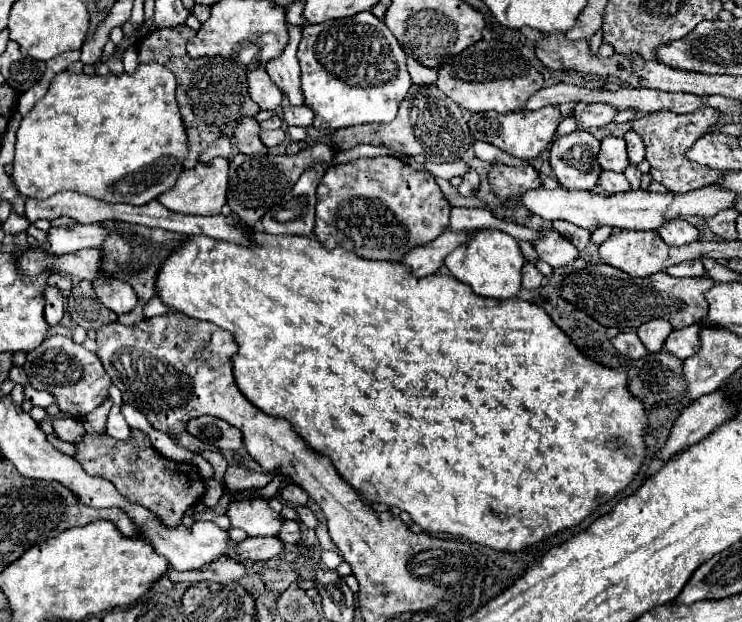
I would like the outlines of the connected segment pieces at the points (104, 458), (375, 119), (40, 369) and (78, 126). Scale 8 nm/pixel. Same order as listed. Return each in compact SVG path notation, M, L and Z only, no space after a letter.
M135 429L131 439L127 441L117 441L107 433L87 433L77 445L75 459L83 465L89 475L113 481L113 485L119 487L121 495L125 495L131 503L147 507L149 511L159 515L161 521L169 527L179 525L179 519L185 515L185 511L203 497L203 481L195 475L195 467L165 459L151 447L149 439Z
M369 11L319 25L305 25L297 59L301 65L303 103L315 111L315 119L311 125L317 129L343 129L365 123L389 123L395 119L399 103L405 99L411 87L405 51L399 47L395 35L387 29L387 25Z
M53 335L47 337L37 349L27 353L27 361L23 365L29 383L39 389L47 391L55 397L55 403L59 405L63 415L85 419L87 413L95 411L109 395L111 377L105 373L99 357L93 351L87 351L83 345L75 343L69 337Z
M159 63L139 65L133 75L85 75L63 71L55 75L49 91L21 119L15 133L15 159L11 181L21 195L47 199L57 191L75 191L107 203L143 205L169 191L183 171L187 135L175 99L175 75Z

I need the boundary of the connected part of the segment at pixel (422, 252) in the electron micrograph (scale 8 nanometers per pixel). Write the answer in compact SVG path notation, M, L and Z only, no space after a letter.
M445 231L439 235L439 239L413 247L407 255L403 255L401 263L411 269L411 275L415 277L427 277L435 273L449 251L459 247L459 243L465 243L471 235L467 231Z

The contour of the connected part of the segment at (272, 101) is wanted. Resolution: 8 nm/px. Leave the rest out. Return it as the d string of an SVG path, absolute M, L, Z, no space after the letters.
M253 69L247 71L247 85L249 85L249 95L251 99L261 107L261 109L277 109L283 101L283 93L275 83L271 83L267 71L263 69Z

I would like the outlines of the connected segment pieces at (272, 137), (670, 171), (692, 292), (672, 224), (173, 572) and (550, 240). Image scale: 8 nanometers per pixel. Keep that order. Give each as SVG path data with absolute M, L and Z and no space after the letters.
M275 129L275 131L261 131L261 133L259 133L259 139L263 141L265 147L275 147L275 145L283 143L285 137L287 137L287 135L285 135L283 129Z
M701 107L693 113L667 113L667 111L657 111L651 115L645 115L641 119L633 121L633 131L643 139L645 143L645 159L651 165L651 175L655 181L663 183L669 191L673 193L685 193L685 191L695 191L701 189L705 185L717 183L723 173L711 167L703 167L699 163L691 163L685 157L687 147L691 147L691 143L695 143L695 139L699 139L701 135L705 135L709 131L709 127L713 127L719 119L719 111L713 107Z
M587 265L585 269L567 275L561 281L559 295L575 305L579 311L587 313L605 327L617 327L619 331L635 331L639 325L651 319L665 319L673 329L683 329L701 321L707 315L707 301L703 293L711 289L715 281L711 277L703 279L675 279L667 273L655 273L647 279L633 279L627 273L607 265Z
M671 219L671 221L663 223L663 227L659 227L657 233L661 235L661 239L667 245L677 245L677 247L699 239L699 231L685 219Z
M221 557L217 561L211 561L209 565L201 567L201 569L193 569L187 573L179 573L177 569L169 567L167 577L173 583L185 583L185 585L193 585L195 581L215 581L215 583L229 583L229 581L237 581L245 575L245 567L229 557Z
M541 229L539 233L541 233L541 237L533 245L539 259L547 261L551 267L567 265L577 259L579 251L575 249L575 245L569 239L561 237L555 229Z

